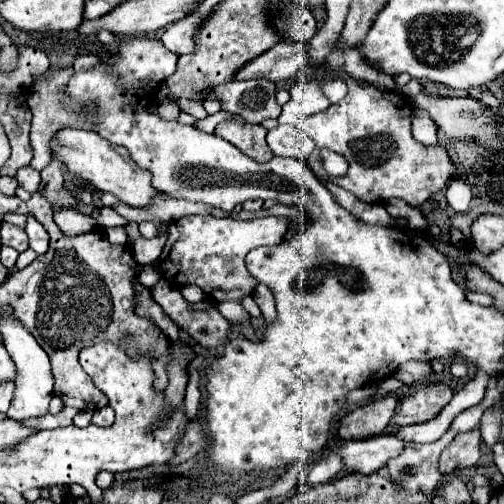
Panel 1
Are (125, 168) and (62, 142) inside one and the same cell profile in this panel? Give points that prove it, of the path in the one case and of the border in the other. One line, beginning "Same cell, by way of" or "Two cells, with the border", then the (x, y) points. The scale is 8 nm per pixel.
Same cell, by way of (96, 149)

